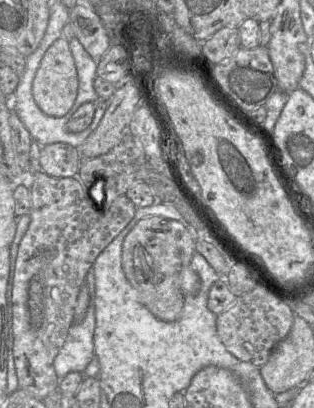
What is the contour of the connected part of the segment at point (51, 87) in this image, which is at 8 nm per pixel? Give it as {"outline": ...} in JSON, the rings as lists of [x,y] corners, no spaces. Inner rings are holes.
{"outline":[[[58,38],[45,52],[35,74],[32,86],[34,100],[46,115],[63,117],[73,107],[79,88],[78,73],[69,47],[69,40]]]}

